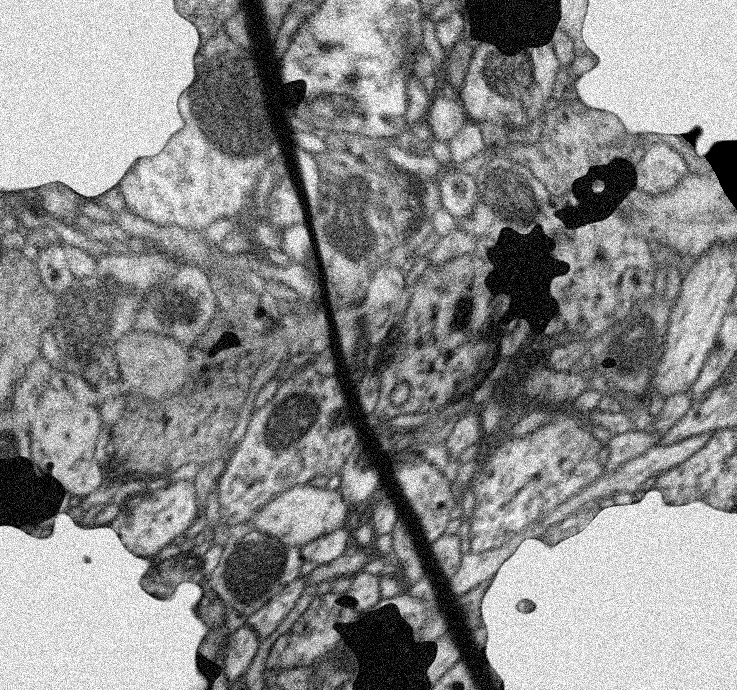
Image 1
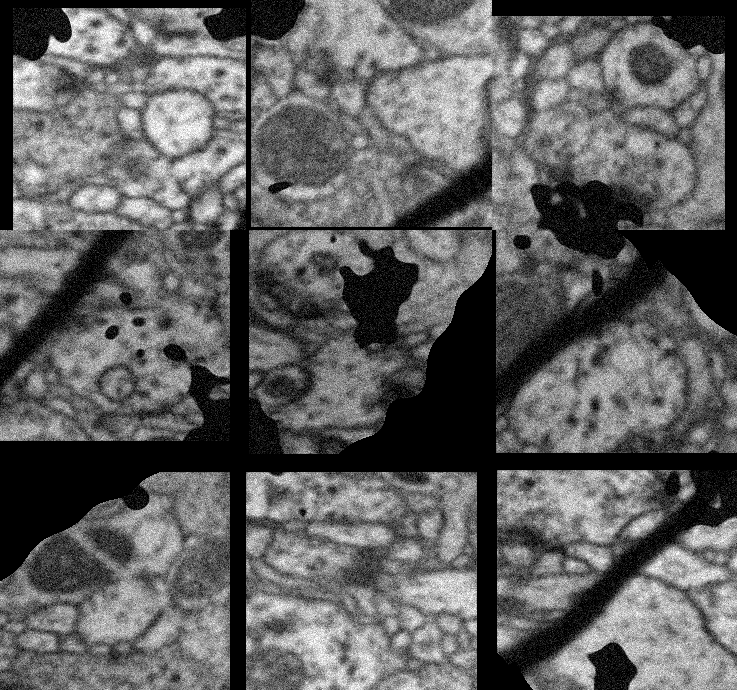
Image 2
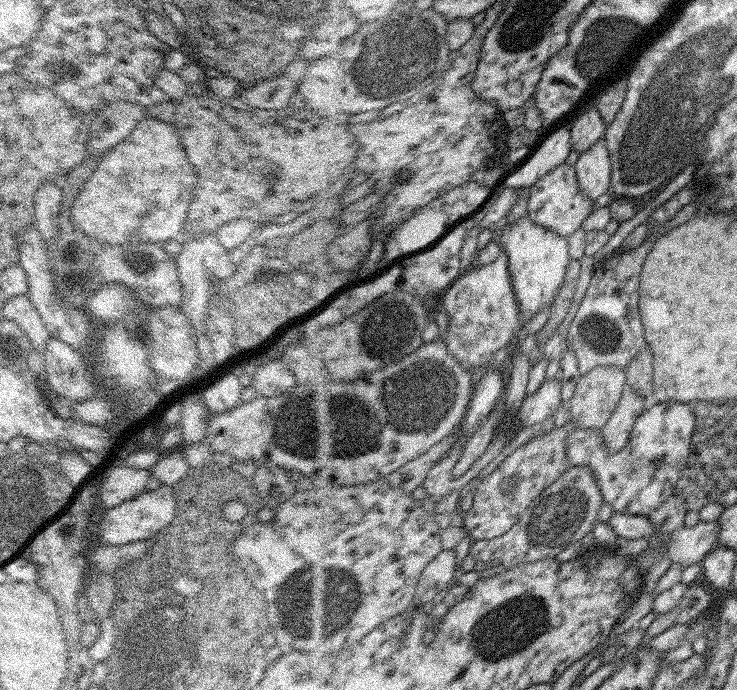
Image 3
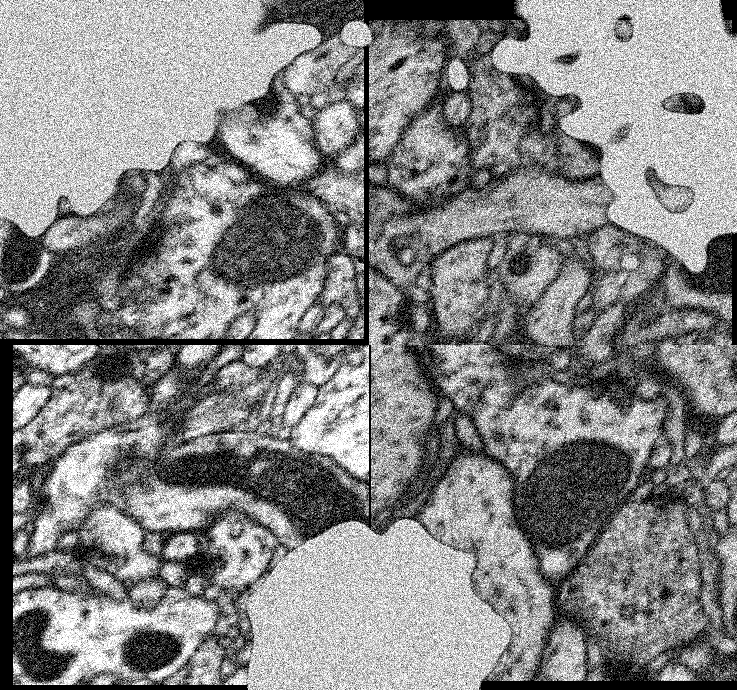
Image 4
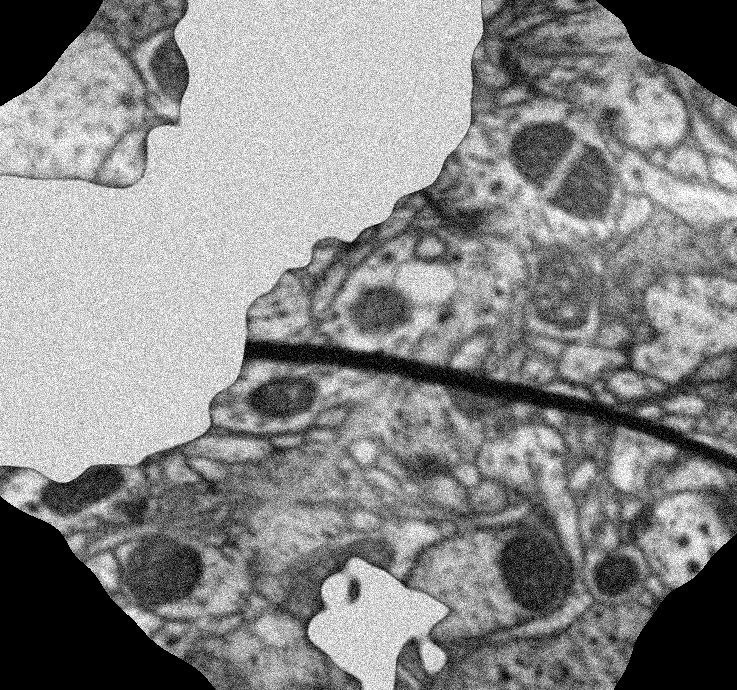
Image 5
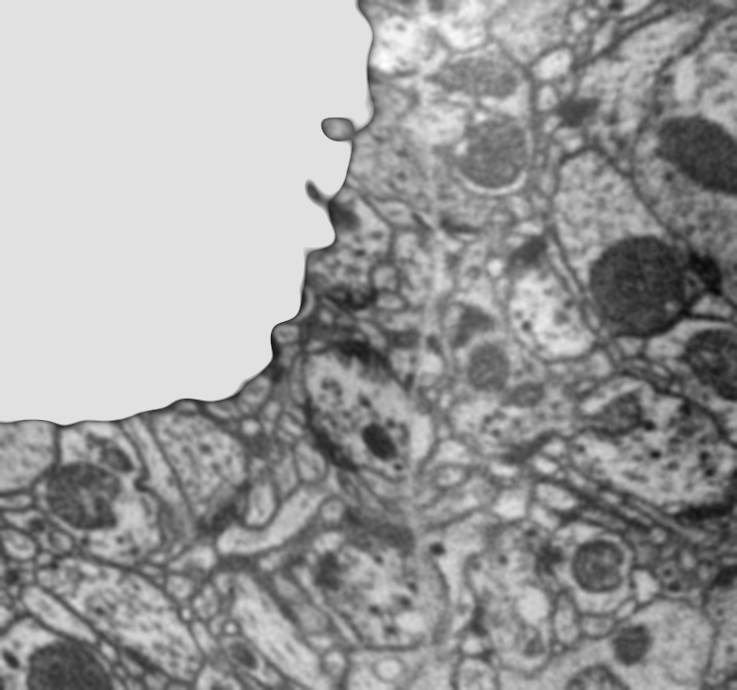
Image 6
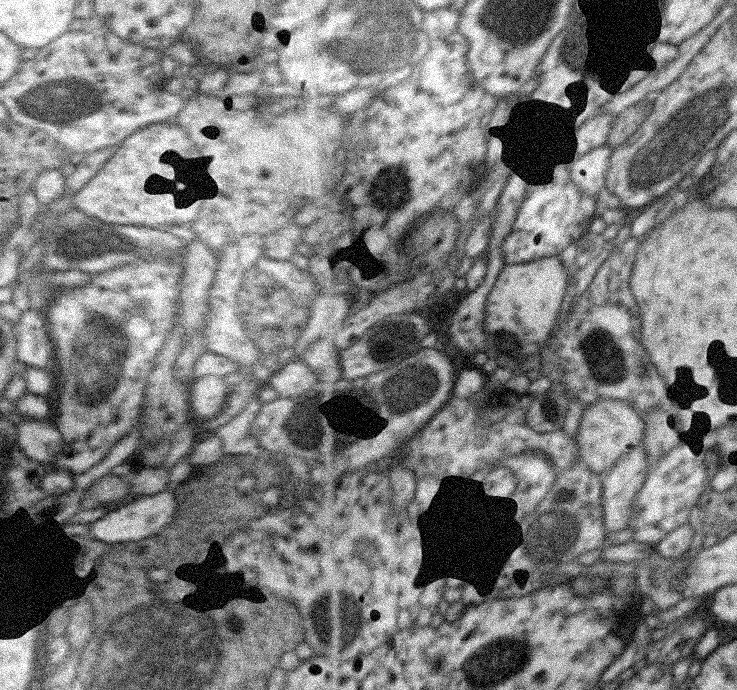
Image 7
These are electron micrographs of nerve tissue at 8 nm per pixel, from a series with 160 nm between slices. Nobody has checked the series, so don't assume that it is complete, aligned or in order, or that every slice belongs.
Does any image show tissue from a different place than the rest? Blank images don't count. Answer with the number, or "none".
4

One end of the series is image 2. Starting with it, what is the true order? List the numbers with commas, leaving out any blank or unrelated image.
2, 6, 1, 5, 3, 7

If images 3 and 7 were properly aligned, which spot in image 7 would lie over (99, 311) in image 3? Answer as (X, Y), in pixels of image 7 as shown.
(94, 287)

